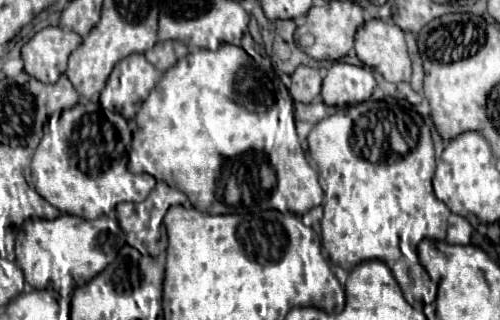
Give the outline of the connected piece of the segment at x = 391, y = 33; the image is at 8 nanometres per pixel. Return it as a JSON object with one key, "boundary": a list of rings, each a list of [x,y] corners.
{"boundary":[[[367,20],[355,34],[357,58],[377,70],[387,82],[407,82],[411,78],[411,60],[405,34],[395,24]]]}

